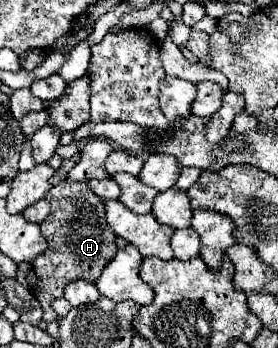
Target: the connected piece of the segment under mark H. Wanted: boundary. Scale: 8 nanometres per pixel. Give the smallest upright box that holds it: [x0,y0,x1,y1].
[32,180,118,324]

